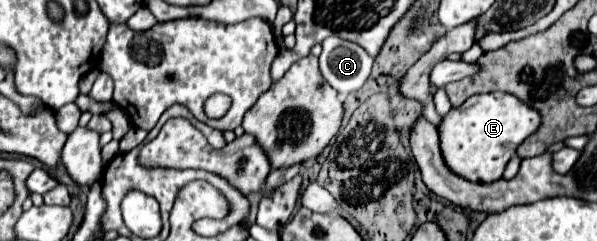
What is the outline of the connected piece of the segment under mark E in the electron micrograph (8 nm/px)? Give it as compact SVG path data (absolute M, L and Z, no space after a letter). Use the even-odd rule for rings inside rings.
M488 92L470 96L462 106L452 108L442 118L440 148L442 156L458 176L464 176L470 182L496 182L502 178L502 172L516 154L518 146L532 136L542 124L538 110L530 108L522 100L506 92Z

